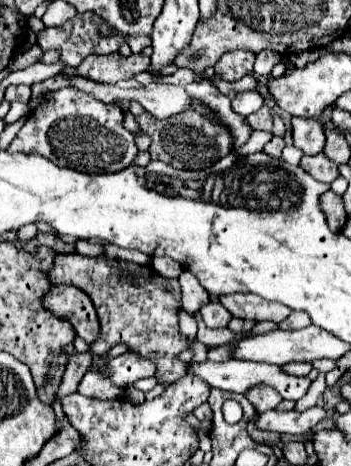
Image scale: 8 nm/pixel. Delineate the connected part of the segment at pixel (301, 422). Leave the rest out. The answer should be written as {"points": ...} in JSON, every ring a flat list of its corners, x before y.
{"points":[[314,405,304,413,298,411,288,411,288,413,276,413,276,411,266,411,260,413,258,419,254,421,256,429,260,431,272,431,272,433,292,433,292,435,302,435,308,433,314,425,318,425,322,419,326,419,330,411]]}

